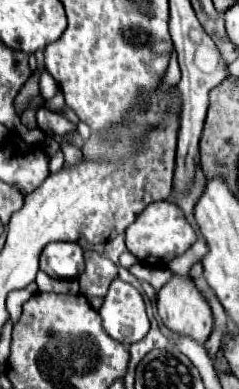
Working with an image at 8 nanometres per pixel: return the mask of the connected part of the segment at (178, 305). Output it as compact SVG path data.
M172 275L172 279L158 291L158 315L162 317L166 327L180 335L190 335L200 343L210 337L214 327L212 309L190 275Z

